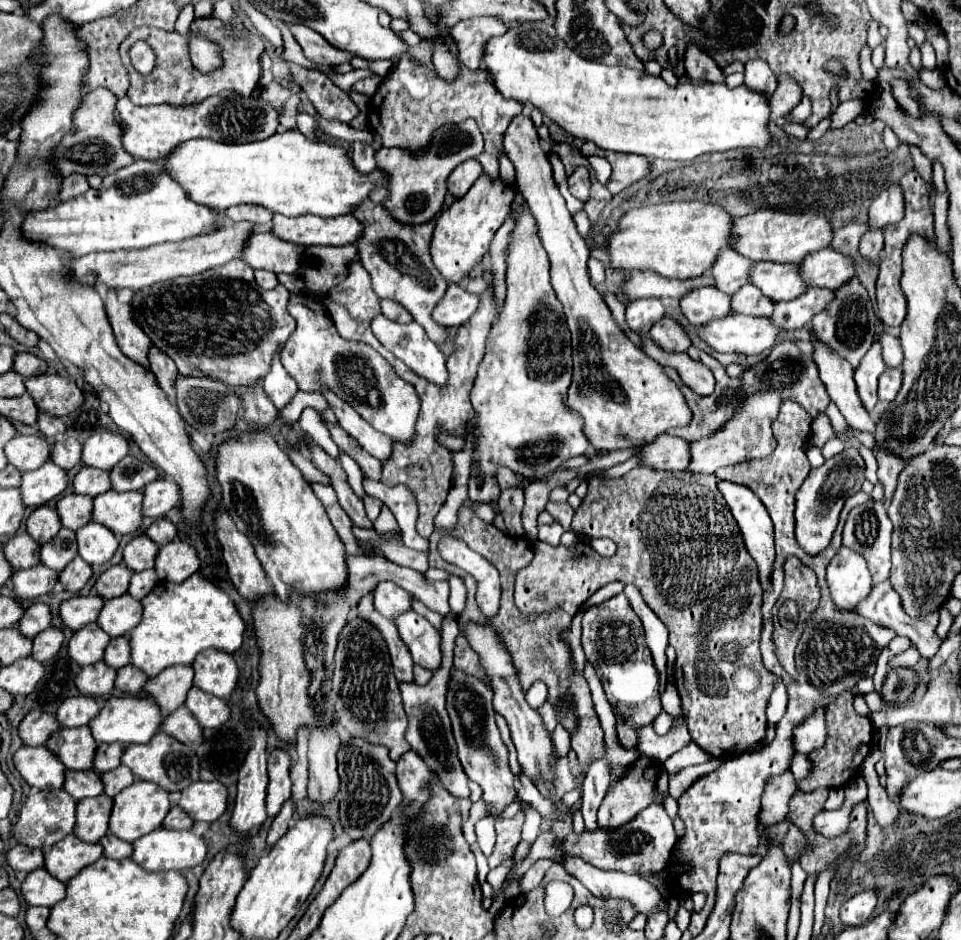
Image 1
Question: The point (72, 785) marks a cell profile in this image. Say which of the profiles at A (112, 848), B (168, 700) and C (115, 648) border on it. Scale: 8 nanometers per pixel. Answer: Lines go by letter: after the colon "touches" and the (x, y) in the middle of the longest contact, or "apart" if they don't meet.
A: apart
B: apart
C: apart

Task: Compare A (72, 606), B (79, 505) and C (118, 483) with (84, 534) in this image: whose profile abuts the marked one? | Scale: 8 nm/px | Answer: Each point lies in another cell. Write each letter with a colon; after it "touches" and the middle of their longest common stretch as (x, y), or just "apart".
A: apart
B: touches (83, 525)
C: apart

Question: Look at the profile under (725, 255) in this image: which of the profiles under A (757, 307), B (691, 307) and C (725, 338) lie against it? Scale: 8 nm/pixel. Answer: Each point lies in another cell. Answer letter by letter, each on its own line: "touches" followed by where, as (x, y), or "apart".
A: touches (739, 288)
B: touches (719, 290)
C: apart

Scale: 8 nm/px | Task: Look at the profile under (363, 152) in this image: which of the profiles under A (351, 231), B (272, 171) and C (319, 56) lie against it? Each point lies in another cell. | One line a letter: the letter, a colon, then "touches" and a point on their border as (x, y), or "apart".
A: apart
B: touches (358, 171)
C: apart

